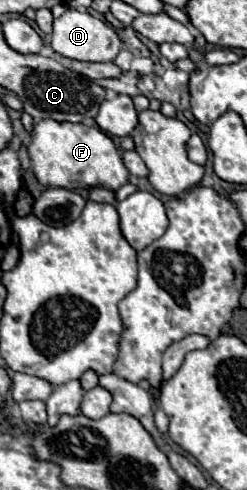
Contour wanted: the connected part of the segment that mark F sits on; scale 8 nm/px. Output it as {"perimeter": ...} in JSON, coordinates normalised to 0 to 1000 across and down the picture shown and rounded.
{"perimeter":[[[174,243],[134,251],[134,267],[117,276],[126,288],[109,292],[109,312],[134,333],[134,353],[166,378],[255,386],[433,382],[474,390],[522,369],[522,349],[506,345],[466,292],[401,259]]]}

